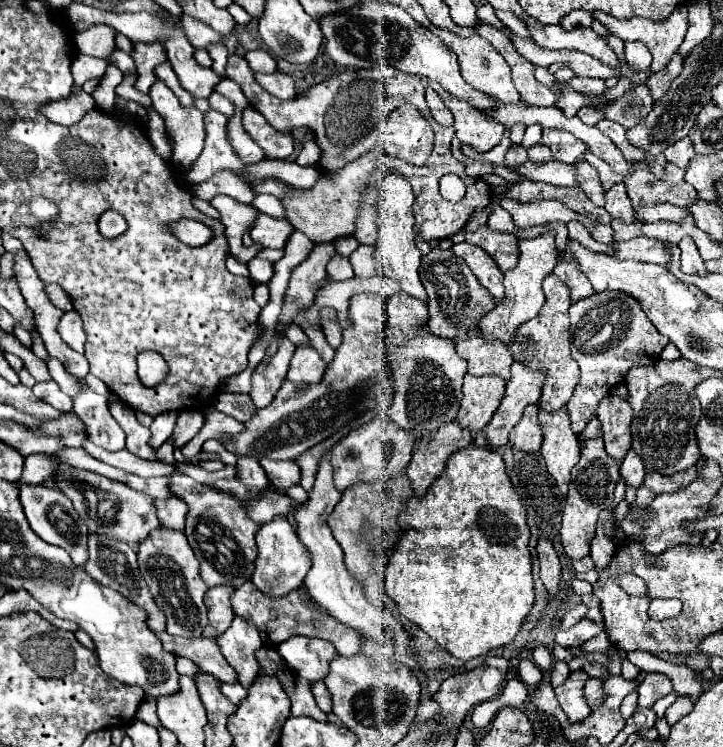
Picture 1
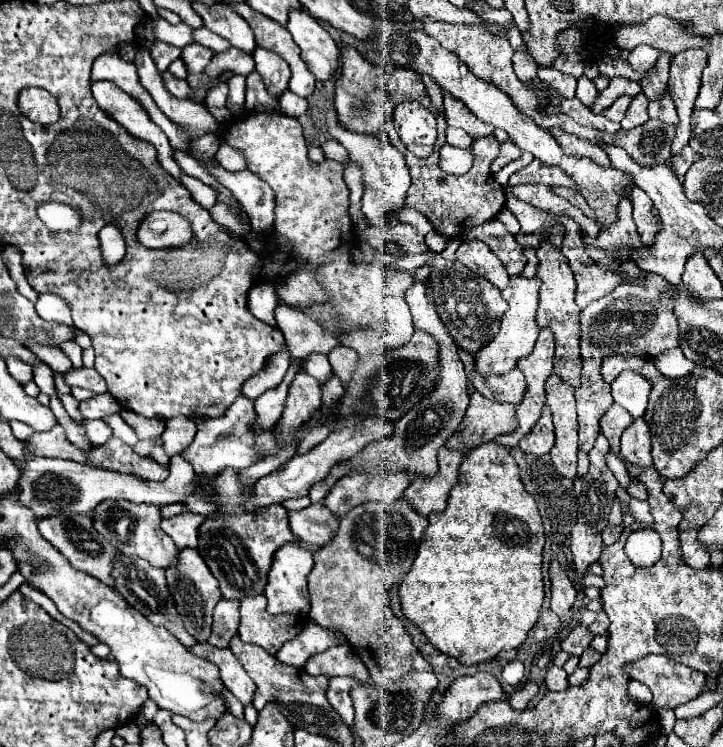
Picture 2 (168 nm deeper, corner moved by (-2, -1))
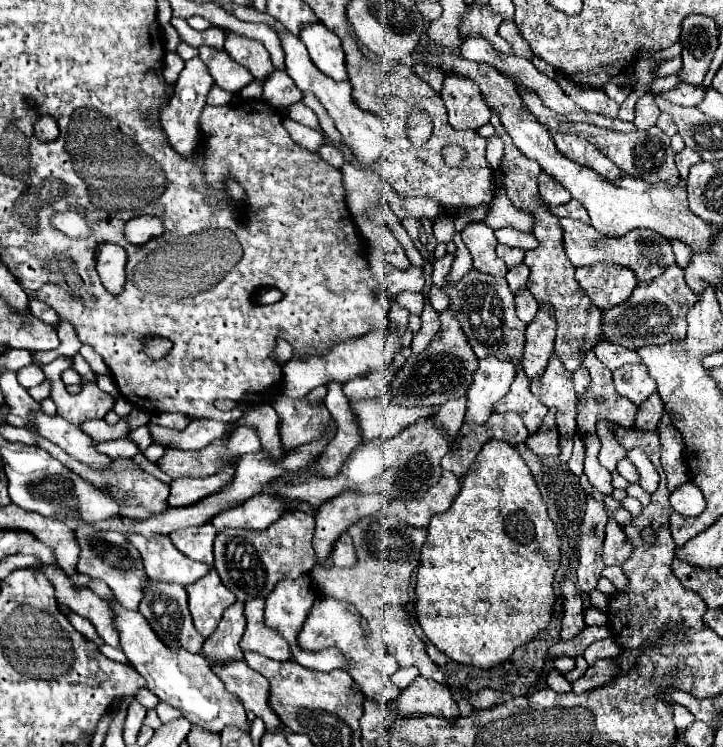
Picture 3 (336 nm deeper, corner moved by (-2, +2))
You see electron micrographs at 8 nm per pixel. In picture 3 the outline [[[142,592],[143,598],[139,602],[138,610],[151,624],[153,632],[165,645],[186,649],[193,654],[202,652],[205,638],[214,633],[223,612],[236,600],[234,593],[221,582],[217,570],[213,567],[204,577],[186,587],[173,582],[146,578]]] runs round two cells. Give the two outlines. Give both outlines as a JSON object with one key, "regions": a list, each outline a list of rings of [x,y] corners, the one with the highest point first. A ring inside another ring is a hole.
{"regions":[[[[213,567],[204,577],[186,585],[185,589],[194,628],[203,638],[207,638],[217,629],[223,612],[235,603],[236,597],[221,582]]],[[[146,578],[142,592],[143,598],[139,602],[138,610],[146,621],[151,624],[153,632],[164,641],[165,645],[172,648],[186,649],[189,653],[200,654],[205,638],[194,628],[185,587],[173,582],[155,581]]]]}

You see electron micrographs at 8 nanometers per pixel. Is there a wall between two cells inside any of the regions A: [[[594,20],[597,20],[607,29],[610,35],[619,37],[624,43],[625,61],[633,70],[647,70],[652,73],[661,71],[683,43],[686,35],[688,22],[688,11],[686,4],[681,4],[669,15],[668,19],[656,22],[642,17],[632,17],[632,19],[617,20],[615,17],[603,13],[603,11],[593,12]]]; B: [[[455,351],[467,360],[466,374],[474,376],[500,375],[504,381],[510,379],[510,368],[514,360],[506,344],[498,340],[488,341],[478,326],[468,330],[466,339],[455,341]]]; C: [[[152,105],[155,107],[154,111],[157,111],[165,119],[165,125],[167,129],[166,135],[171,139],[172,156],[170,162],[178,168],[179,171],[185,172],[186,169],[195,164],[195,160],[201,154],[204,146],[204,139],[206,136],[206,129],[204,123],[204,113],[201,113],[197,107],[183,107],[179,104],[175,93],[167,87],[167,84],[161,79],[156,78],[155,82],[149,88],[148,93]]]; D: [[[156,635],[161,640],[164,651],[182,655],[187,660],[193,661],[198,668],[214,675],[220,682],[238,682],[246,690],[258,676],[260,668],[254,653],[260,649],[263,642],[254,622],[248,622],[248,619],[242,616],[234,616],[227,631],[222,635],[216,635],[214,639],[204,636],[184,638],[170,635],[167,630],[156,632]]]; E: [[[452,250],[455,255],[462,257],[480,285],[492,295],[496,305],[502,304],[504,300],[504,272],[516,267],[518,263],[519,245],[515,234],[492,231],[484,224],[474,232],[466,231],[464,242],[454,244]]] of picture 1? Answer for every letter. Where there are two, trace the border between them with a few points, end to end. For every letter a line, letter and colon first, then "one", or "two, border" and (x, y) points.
A: two, border (625, 42), (627, 40), (641, 41), (648, 48), (651, 55), (650, 67)
B: one
C: one
D: two, border (214, 638), (220, 653), (236, 673), (238, 681)
E: two, border (464, 242), (469, 242), (482, 248), (503, 272)

